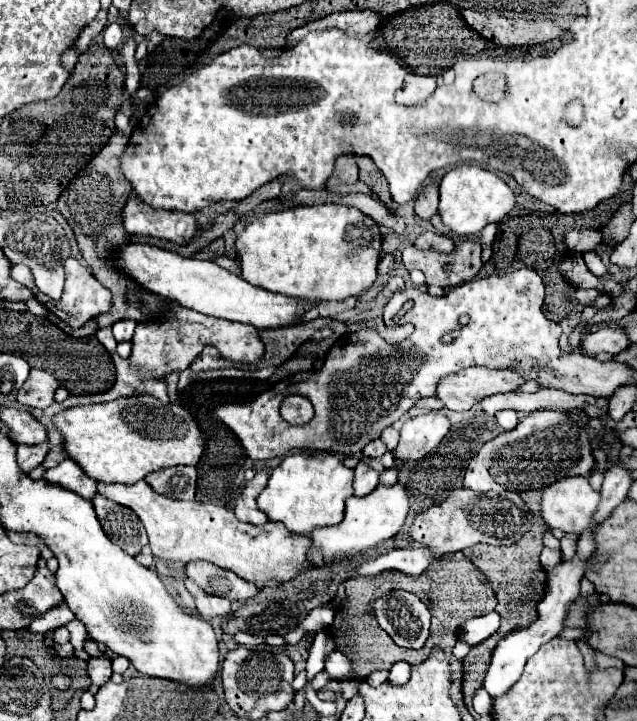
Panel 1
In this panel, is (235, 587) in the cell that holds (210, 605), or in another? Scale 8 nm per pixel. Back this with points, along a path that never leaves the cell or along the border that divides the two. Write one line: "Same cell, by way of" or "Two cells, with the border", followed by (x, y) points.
Two cells, with the border (183, 565), (187, 576), (205, 592), (213, 596), (226, 598), (234, 605)

